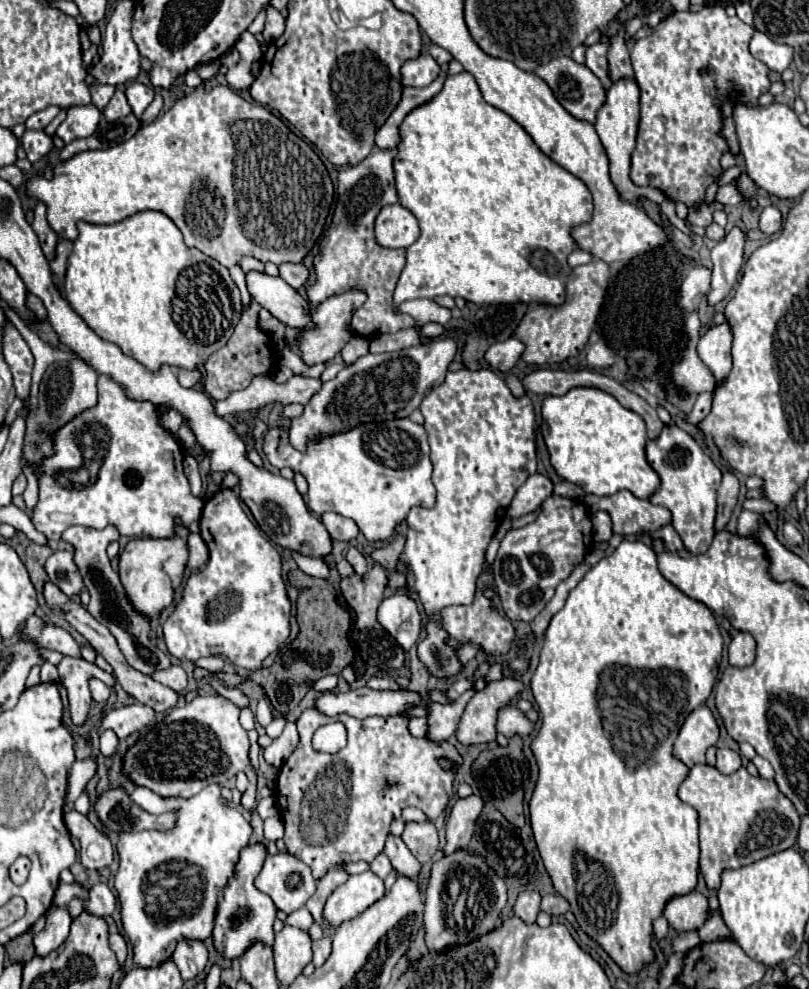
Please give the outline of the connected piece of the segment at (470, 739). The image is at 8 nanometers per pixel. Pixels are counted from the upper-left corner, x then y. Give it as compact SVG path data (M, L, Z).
M506 676L502 680L494 680L490 682L484 690L476 692L472 696L472 700L468 702L464 714L462 714L462 720L458 724L458 730L456 730L456 736L462 744L480 744L480 742L492 742L496 738L496 722L498 722L498 712L506 706L506 704L512 704L512 700L524 692L524 684L520 678L514 678L514 676Z

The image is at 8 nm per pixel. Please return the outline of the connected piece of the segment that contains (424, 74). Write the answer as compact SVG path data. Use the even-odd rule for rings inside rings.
M422 52L416 60L408 60L402 66L404 86L424 88L424 86L432 84L438 74L440 74L440 66L436 64L436 60L428 52Z

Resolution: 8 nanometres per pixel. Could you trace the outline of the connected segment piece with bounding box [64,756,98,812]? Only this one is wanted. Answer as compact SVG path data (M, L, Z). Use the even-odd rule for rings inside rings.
M88 756L84 760L76 760L74 766L70 768L68 774L68 796L66 796L66 806L64 812L70 812L74 806L74 800L82 794L82 788L90 782L90 778L96 774L96 756Z

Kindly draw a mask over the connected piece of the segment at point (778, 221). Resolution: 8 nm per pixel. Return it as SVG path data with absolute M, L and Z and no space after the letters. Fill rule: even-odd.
M768 206L760 212L760 230L766 234L766 236L772 236L780 230L782 226L782 216L780 216L780 210L774 208L774 206Z

